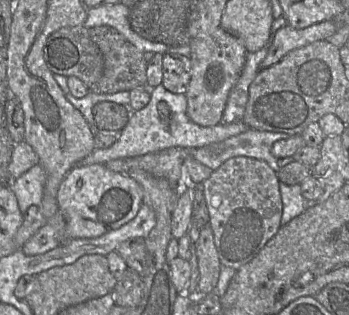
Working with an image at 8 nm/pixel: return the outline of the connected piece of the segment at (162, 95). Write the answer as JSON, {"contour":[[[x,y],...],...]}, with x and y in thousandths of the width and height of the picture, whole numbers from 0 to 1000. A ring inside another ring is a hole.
{"contour":[[[814,51],[785,60],[762,140],[734,165],[708,162],[693,232],[656,295],[633,390],[593,403],[556,390],[536,365],[533,302],[493,295],[458,267],[444,279],[430,279],[433,311],[413,343],[375,356],[364,397],[335,425],[330,454],[301,473],[272,470],[232,511],[229,524],[301,521],[315,508],[398,495],[496,467],[559,473],[564,467],[625,457],[711,413],[713,400],[693,384],[693,375],[713,314],[716,267],[745,225],[748,197],[762,181],[794,95],[819,76],[822,67]],[[458,321],[476,324],[487,343],[484,381],[464,381],[456,368],[450,337]]]}

